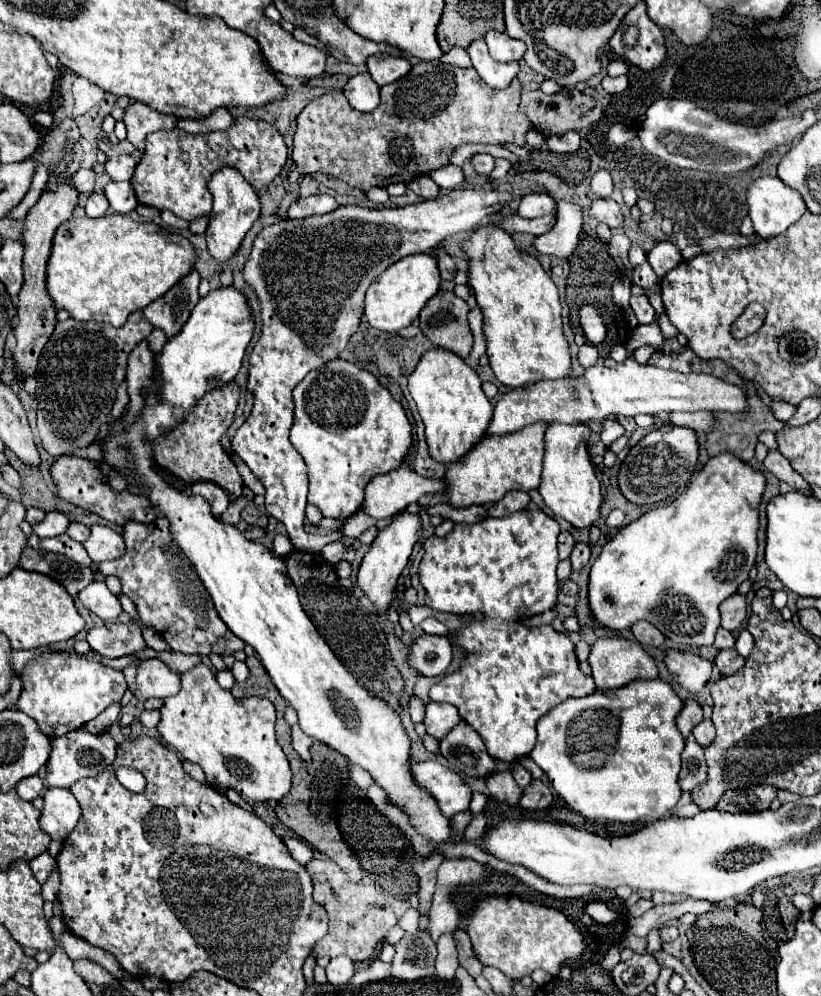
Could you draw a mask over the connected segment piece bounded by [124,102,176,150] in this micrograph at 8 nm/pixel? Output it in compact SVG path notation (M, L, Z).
M132 102L124 110L124 124L128 130L128 140L134 144L136 150L144 150L144 138L156 130L170 130L176 126L176 118L152 110L142 102Z

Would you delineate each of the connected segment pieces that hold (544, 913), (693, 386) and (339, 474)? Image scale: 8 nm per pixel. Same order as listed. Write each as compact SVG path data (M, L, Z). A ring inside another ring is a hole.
M490 896L482 900L478 908L472 912L466 932L472 938L476 958L484 966L494 966L502 970L512 980L520 980L532 974L532 970L536 968L542 968L548 974L558 976L560 968L568 960L580 958L586 950L582 931L560 910L524 902L520 898ZM490 944L504 948L488 948Z
M598 358L596 366L590 366L582 378L570 378L570 380L540 380L526 384L518 390L510 390L504 394L496 406L490 420L490 426L484 434L486 436L502 436L512 434L524 426L536 424L536 422L564 422L564 424L586 424L590 420L606 420L610 414L614 416L636 416L636 414L670 414L670 412L730 412L730 414L746 414L750 410L748 406L748 394L736 384L722 382L720 378L712 374L682 374L674 370L656 368L650 364L638 364L632 358L626 358L624 362L614 362L612 358Z
M336 358L330 366L312 370L300 386L294 388L294 424L290 430L290 442L308 466L308 504L320 508L324 516L348 518L360 508L364 500L364 486L374 476L386 474L402 464L408 448L412 446L412 426L404 408L370 372Z

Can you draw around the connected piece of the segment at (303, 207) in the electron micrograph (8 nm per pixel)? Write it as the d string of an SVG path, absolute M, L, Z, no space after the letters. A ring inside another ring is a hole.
M308 196L294 200L288 208L288 218L306 218L306 216L318 216L318 214L328 214L338 208L338 202L332 196Z

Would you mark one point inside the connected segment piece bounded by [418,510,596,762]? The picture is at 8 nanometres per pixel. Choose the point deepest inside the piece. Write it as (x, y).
(515, 674)

